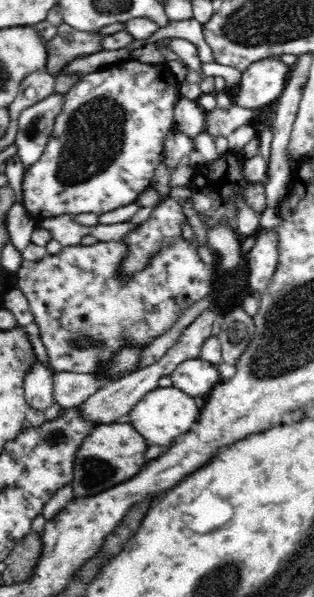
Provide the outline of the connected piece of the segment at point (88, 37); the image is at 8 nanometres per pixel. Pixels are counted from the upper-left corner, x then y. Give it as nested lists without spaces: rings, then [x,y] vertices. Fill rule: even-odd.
[[[67,23],[58,26],[56,35],[48,40],[48,61],[45,72],[56,77],[75,58],[103,51],[101,40],[105,35],[81,32]]]

